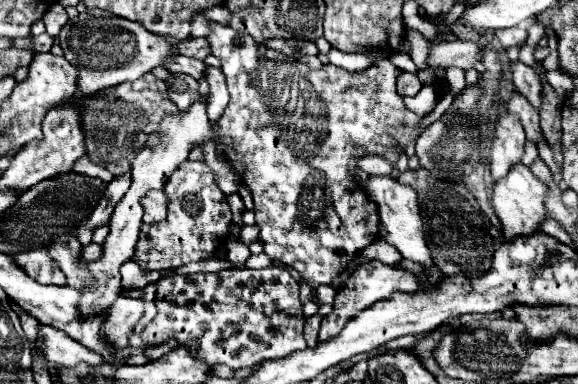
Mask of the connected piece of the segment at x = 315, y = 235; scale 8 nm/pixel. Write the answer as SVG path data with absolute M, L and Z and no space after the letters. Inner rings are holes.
M208 20L208 26L210 34L206 40L212 54L222 62L230 92L230 102L220 120L216 120L218 134L214 136L214 144L222 146L226 160L252 192L264 252L270 258L296 268L312 288L330 284L348 268L360 250L378 240L378 208L354 178L356 160L364 154L380 154L388 162L396 162L400 150L418 134L420 118L406 110L402 96L396 92L396 80L402 70L388 58L374 62L362 72L348 72L332 64L324 64L320 70L310 70L300 60L256 44L252 36L236 32L230 26L214 20ZM322 102L326 104L324 124Z

